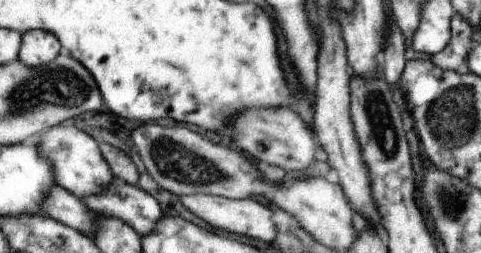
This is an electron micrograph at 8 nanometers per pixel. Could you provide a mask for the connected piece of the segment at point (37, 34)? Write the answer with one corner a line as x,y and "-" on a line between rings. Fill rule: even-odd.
26,31
22,34
20,60
31,67
39,67
53,61
63,53
62,43
47,31

